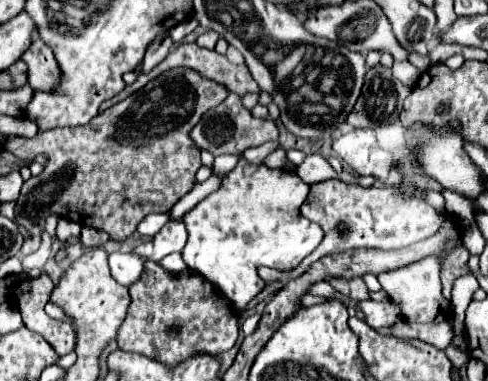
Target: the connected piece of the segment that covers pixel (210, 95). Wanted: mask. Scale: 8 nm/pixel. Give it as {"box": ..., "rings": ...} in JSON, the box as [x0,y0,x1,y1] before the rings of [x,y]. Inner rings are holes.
{"box":[16,68,228,257],"rings":[[[172,68],[148,82],[136,94],[94,116],[94,120],[82,128],[54,128],[38,132],[38,136],[32,140],[32,148],[46,152],[48,164],[44,166],[42,174],[24,182],[20,198],[16,200],[16,222],[32,234],[32,238],[24,241],[19,251],[20,257],[31,254],[40,246],[40,236],[44,232],[48,214],[104,230],[112,240],[124,242],[132,236],[138,222],[146,214],[168,212],[186,192],[190,192],[194,186],[194,174],[202,166],[200,150],[190,142],[188,132],[204,112],[216,108],[226,96],[228,92],[224,86],[202,78],[198,72],[188,68]]]}

